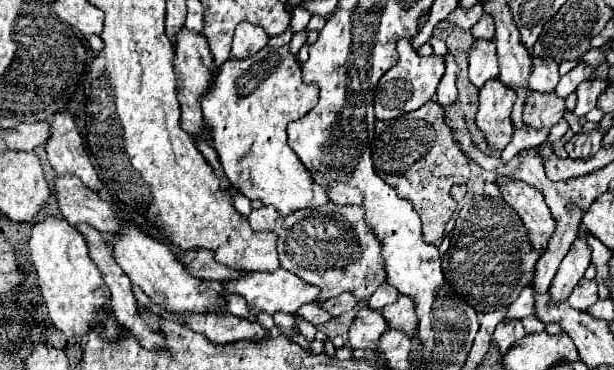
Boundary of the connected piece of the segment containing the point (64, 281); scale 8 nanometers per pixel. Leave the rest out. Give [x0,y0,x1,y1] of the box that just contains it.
[31,215,117,339]

